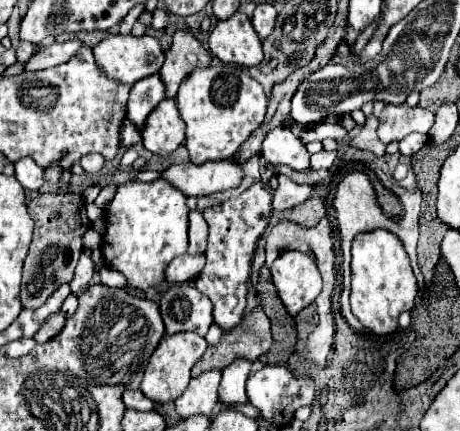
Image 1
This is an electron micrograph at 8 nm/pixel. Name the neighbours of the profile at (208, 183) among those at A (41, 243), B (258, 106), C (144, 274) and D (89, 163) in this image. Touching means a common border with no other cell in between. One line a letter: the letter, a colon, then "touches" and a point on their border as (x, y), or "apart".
A: apart
B: touches (211, 160)
C: touches (175, 186)
D: apart

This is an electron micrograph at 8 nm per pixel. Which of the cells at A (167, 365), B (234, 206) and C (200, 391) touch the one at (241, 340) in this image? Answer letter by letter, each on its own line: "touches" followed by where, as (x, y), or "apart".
A: touches (198, 361)
B: touches (236, 325)
C: touches (206, 371)

